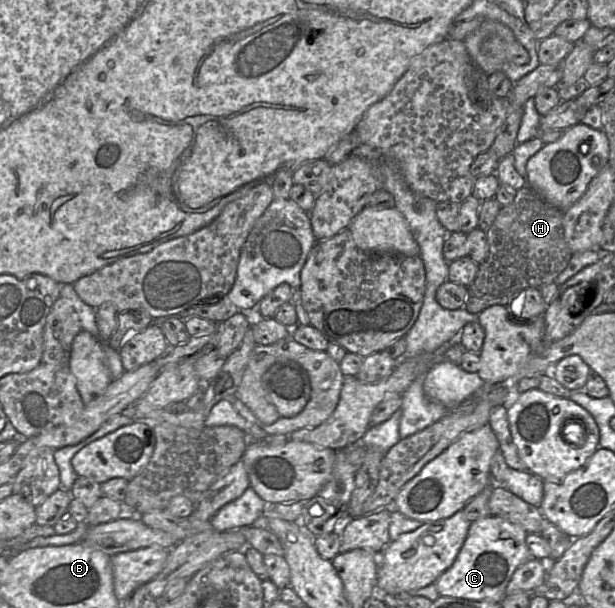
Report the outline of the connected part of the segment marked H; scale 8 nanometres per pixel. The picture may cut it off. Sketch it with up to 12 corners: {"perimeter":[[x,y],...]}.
{"perimeter":[[528,184],[486,231],[467,287],[475,315],[554,282],[564,211]]}

